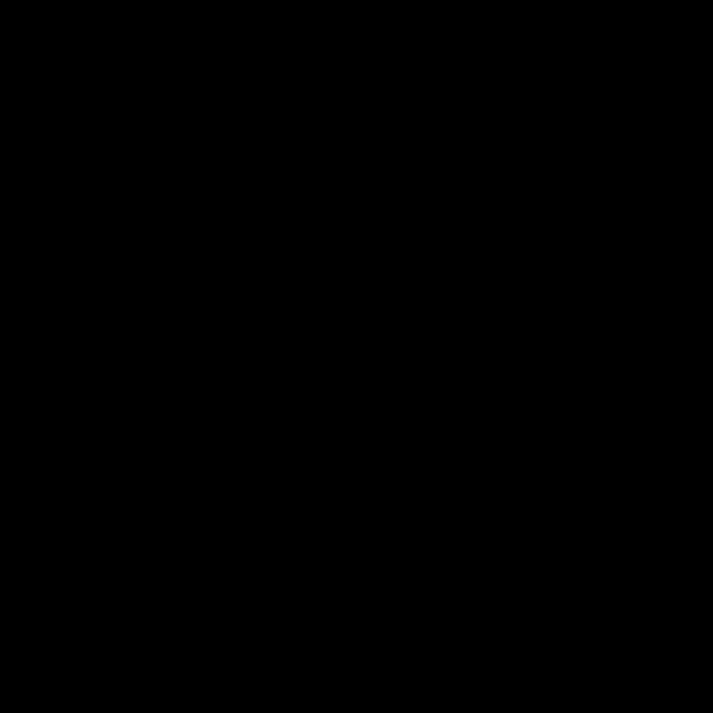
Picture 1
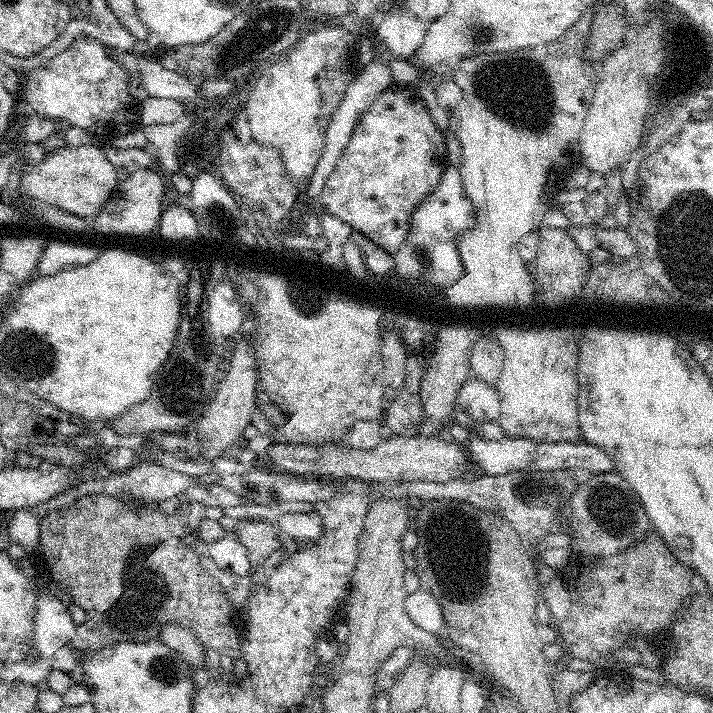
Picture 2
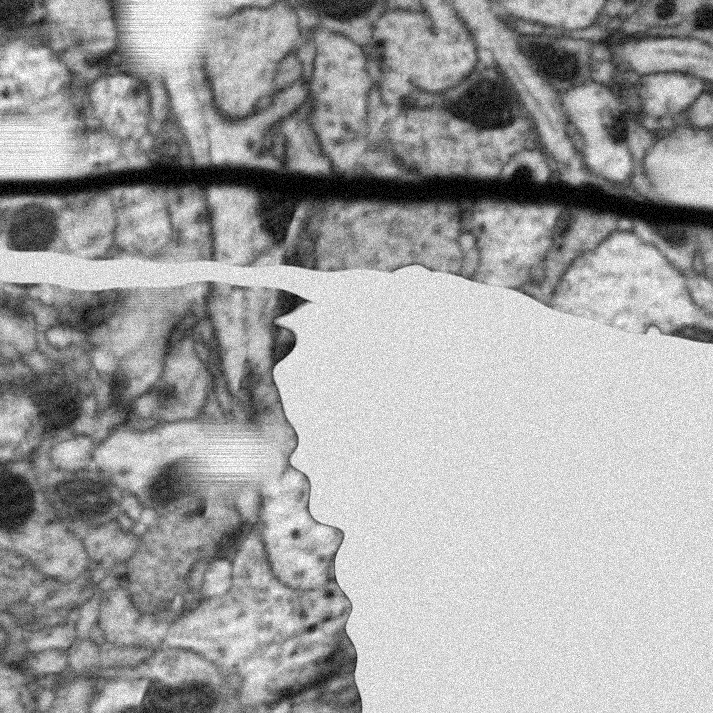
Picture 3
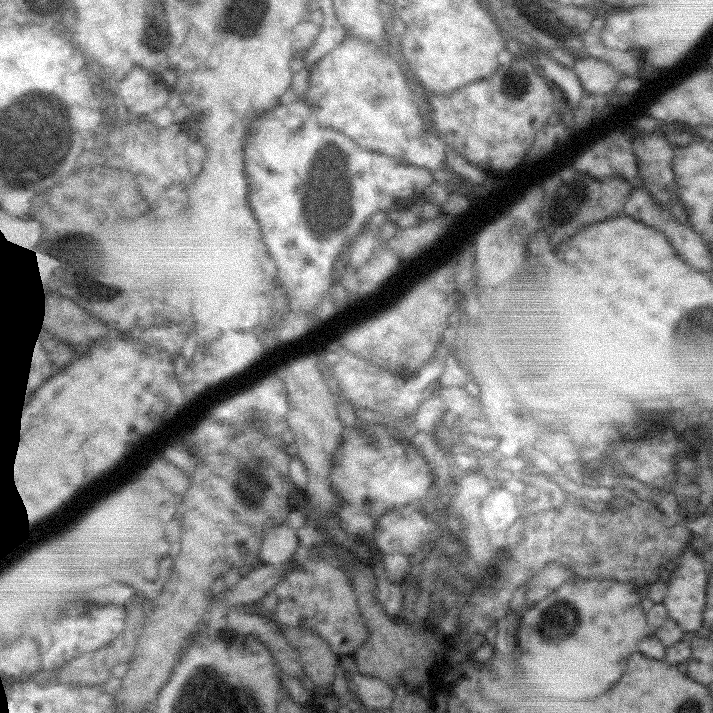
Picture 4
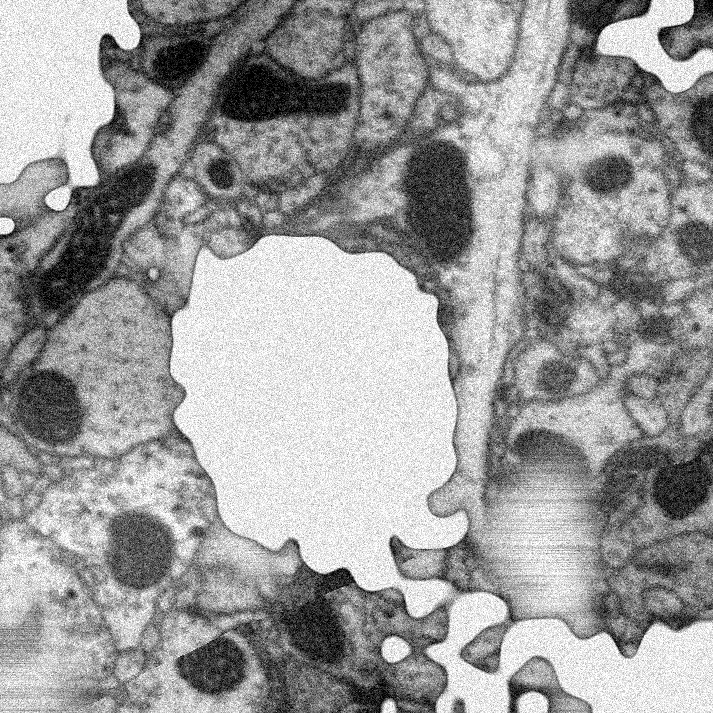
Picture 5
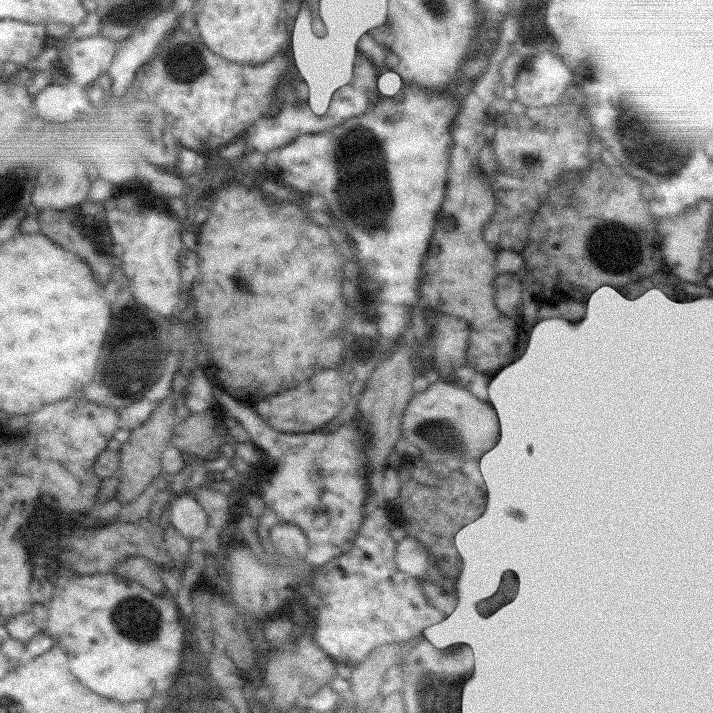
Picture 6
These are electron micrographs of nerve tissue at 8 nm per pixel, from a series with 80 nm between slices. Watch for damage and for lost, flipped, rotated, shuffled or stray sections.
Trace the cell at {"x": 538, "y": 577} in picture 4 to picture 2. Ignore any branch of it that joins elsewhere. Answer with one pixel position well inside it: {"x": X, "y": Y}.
{"x": 176, "y": 636}

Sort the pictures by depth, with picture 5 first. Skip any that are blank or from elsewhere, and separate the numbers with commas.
5, 3, 6, 4, 2

